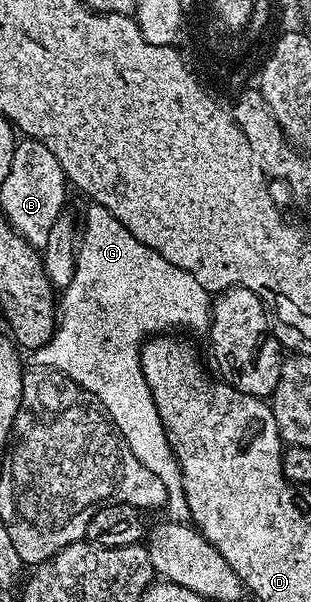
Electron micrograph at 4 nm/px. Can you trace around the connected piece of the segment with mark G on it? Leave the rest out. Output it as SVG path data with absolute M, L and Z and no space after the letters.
M104 206L88 207L75 248L73 280L57 302L57 328L46 344L34 351L34 365L72 378L100 402L125 436L133 456L165 484L166 519L188 523L191 512L179 461L171 450L157 404L153 404L139 352L149 336L179 332L175 330L206 331L211 325L213 298L189 272L141 244L113 212Z

